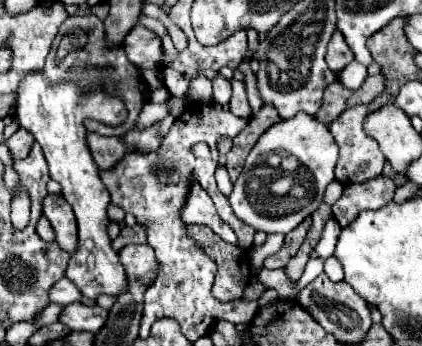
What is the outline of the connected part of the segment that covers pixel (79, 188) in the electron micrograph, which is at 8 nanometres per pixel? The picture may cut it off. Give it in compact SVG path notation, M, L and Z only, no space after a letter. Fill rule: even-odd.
M32 72L22 78L18 88L16 118L20 126L26 128L42 146L48 160L50 178L62 184L62 196L72 206L78 220L78 250L70 258L66 276L82 290L84 296L96 300L102 294L124 294L128 290L128 278L106 232L106 208L110 204L110 194L100 180L96 162L90 156L86 144L86 128L82 126L82 120L90 116L98 118L100 122L122 122L126 120L126 108L120 98L110 98L98 88L94 88L90 94L82 94L72 80L48 84L48 78L42 72Z

